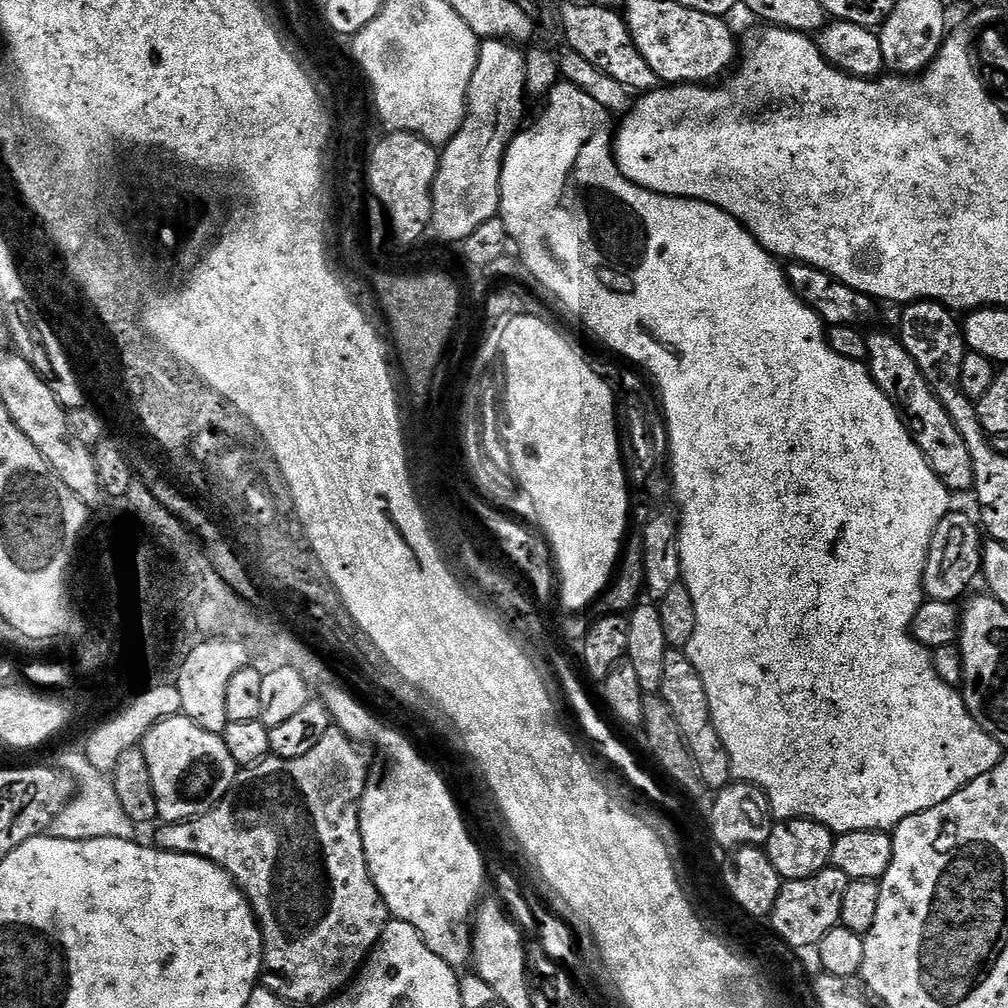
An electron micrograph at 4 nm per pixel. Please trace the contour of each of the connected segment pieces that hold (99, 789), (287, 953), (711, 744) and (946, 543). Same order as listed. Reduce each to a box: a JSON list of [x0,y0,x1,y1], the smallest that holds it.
[[51,751,138,842],[159,727,390,1006],[659,647,734,790],[924,510,985,602]]

